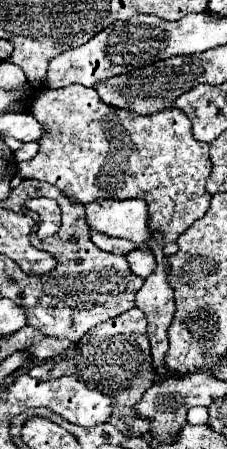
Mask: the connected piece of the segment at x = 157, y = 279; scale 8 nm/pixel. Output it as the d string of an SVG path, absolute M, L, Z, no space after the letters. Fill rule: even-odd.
M69 84L65 88L41 92L33 102L31 114L39 120L41 128L45 128L45 136L41 136L39 140L39 154L35 158L17 162L17 172L21 178L45 180L57 186L61 192L65 192L69 200L77 200L81 204L87 204L97 198L117 198L117 200L141 198L147 202L149 230L159 232L161 236L151 236L151 240L145 244L155 254L157 268L137 292L135 306L141 308L141 312L145 312L147 318L147 336L151 342L153 366L155 368L163 366L167 352L167 328L175 312L175 298L167 272L169 264L165 262L167 256L163 254L163 246L175 242L181 236L181 232L185 232L195 220L203 218L209 208L211 194L205 190L205 182L211 172L209 144L193 138L191 120L177 108L167 108L165 112L155 112L153 116L137 116L135 112L127 112L123 108L113 108L105 104L103 100L99 100L95 88L87 88L83 84Z

